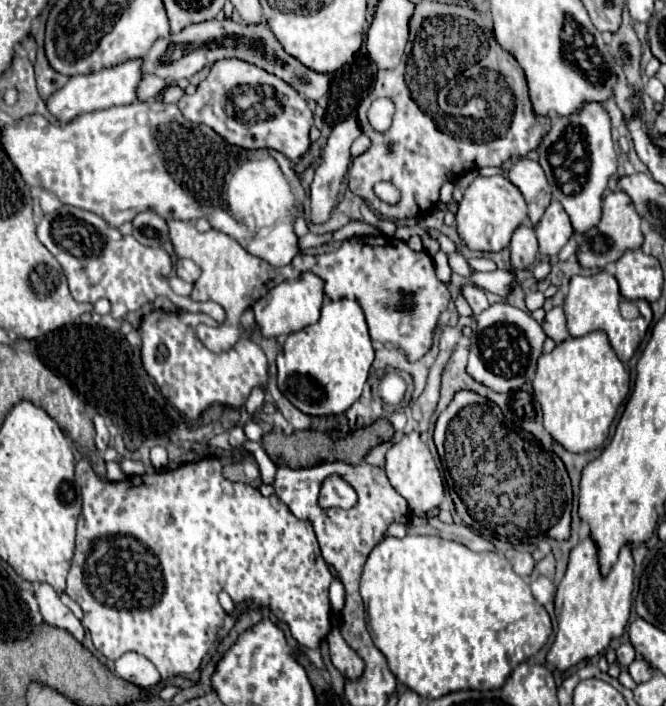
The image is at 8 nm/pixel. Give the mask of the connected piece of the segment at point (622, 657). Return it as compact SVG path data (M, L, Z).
M622 644L622 646L618 646L616 656L618 656L620 666L628 666L634 660L634 648L630 644Z

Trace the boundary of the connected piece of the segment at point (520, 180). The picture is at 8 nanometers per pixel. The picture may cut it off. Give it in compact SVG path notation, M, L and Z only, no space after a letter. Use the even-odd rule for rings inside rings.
M522 158L508 170L510 182L522 192L528 204L528 218L536 226L546 206L550 204L550 186L538 162Z

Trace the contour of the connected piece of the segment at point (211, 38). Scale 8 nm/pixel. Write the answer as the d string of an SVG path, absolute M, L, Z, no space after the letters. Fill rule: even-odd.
M208 20L208 22L186 26L180 34L170 34L168 38L160 38L158 42L154 42L150 52L142 58L144 78L140 80L140 86L136 88L136 100L144 102L148 98L154 98L160 92L164 92L168 86L178 82L180 78L192 78L206 64L214 64L216 60L222 60L222 58L240 58L240 60L252 62L264 68L266 72L282 78L306 100L320 100L322 96L328 94L328 88L330 88L330 76L316 74L310 68L302 66L292 56L288 56L266 24L248 26L234 20Z

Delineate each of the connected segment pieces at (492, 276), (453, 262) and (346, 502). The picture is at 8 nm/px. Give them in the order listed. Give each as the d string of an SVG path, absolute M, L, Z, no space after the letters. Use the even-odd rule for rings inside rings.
M494 270L494 272L474 272L468 276L468 280L484 290L490 290L494 294L500 294L506 298L512 282L508 280L508 270Z
M448 254L448 264L450 264L452 272L456 272L456 274L460 274L460 276L464 276L464 278L472 272L472 270L468 268L468 264L466 264L466 258L460 256L460 254Z
M332 474L332 480L324 480L322 488L320 488L320 506L328 508L328 506L350 506L358 502L356 490L344 482L344 478L340 478L338 474Z

